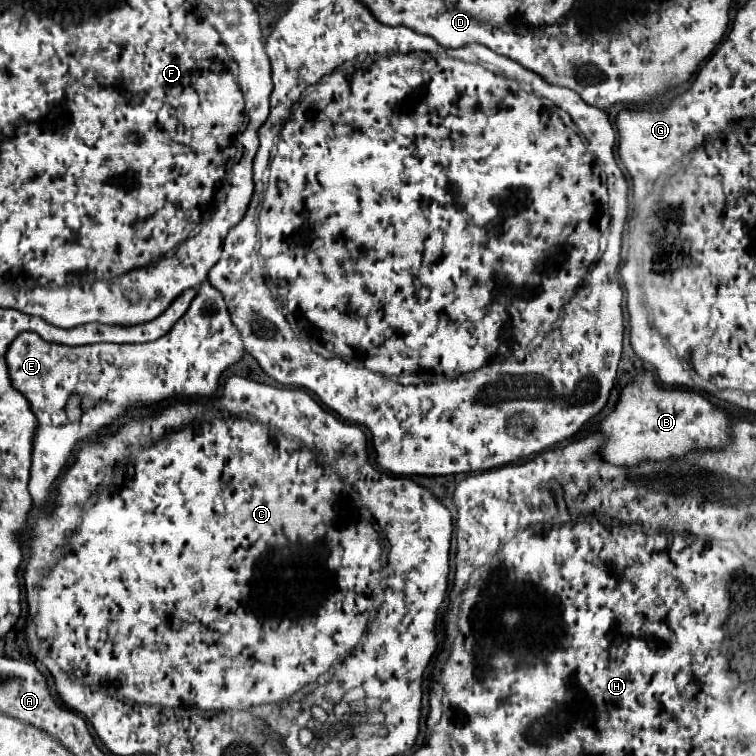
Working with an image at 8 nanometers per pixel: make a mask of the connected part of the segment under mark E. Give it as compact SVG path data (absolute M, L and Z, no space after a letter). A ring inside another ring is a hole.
M209 283L197 291L187 313L171 327L171 331L157 341L143 345L117 345L117 343L95 343L83 347L69 347L59 343L49 343L41 339L37 333L21 333L7 351L9 375L13 387L19 389L31 403L33 413L37 415L39 427L35 433L33 447L33 465L31 465L31 481L29 491L35 505L45 505L55 479L71 457L75 445L89 435L109 427L117 417L127 413L131 407L151 407L161 401L175 401L175 397L213 397L219 389L219 375L233 363L243 357L243 341L239 329L233 327L223 295ZM77 393L83 401L83 413L71 417L65 413L65 405L69 397Z

